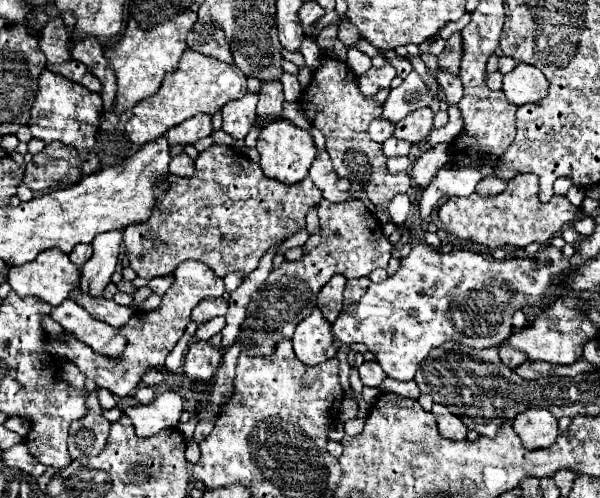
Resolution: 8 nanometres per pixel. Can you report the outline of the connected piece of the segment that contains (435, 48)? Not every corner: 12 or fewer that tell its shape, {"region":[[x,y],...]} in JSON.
{"region":[[442,38],[432,39],[420,44],[422,52],[436,56],[444,51],[446,41]]}

